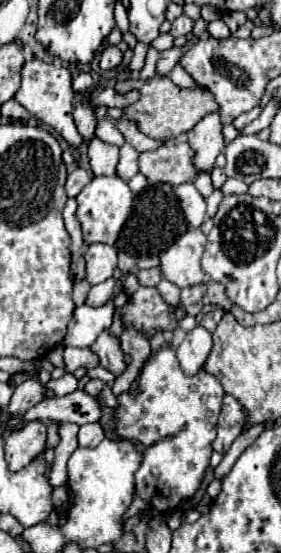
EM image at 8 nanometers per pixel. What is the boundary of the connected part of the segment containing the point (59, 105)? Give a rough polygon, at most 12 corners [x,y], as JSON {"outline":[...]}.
{"outline":[[30,59],[16,101],[54,127],[74,149],[84,143],[72,119],[66,67]]}

